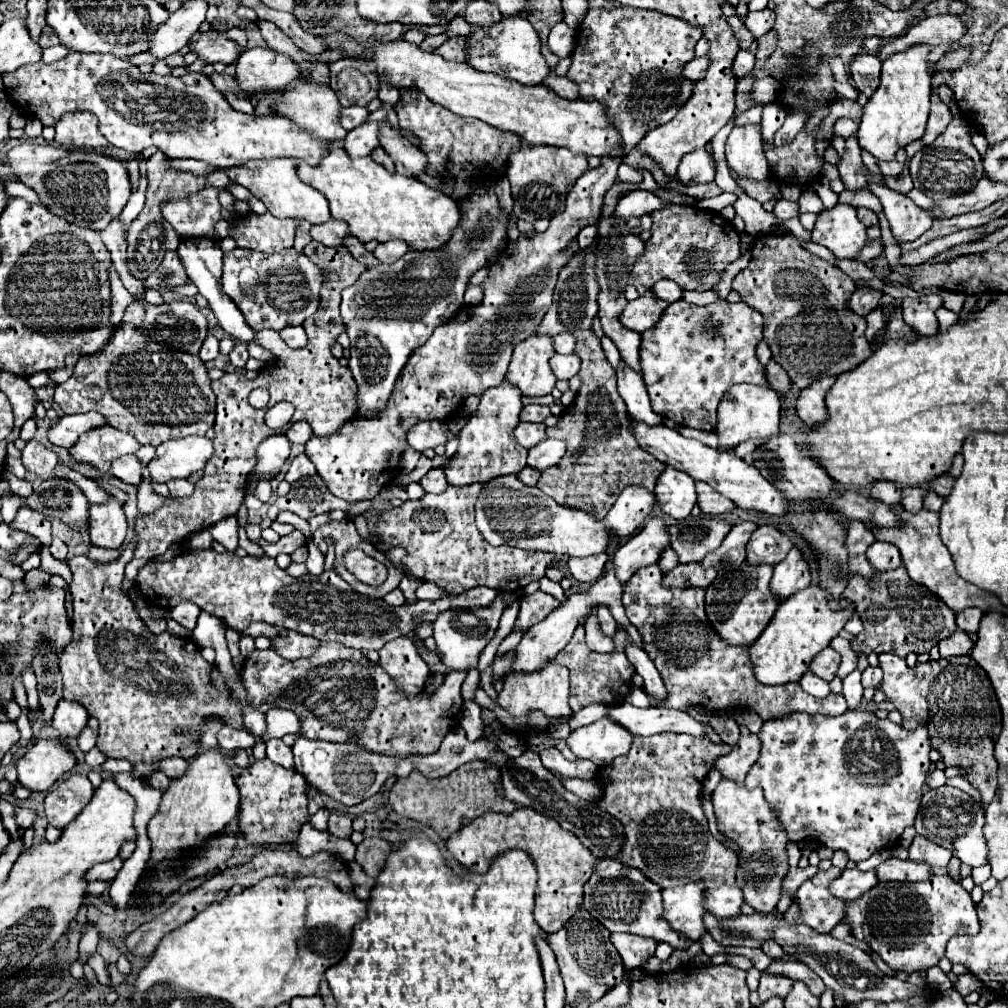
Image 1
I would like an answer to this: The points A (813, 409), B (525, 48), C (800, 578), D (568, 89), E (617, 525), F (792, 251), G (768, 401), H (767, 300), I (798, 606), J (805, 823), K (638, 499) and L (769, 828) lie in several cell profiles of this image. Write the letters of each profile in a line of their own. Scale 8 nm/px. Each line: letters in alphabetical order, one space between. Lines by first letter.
A
B
C
D
E K
F H
G
I
J
L

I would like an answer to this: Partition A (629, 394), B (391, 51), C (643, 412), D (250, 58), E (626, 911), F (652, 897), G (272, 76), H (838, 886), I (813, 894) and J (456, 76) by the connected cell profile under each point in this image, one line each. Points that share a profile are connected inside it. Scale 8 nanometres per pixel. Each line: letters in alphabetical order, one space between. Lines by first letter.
A C
B J
D G
E F
H
I

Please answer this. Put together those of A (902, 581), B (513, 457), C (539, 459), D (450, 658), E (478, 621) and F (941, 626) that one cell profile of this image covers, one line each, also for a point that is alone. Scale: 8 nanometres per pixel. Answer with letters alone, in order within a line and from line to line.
A F
B
C
D E

